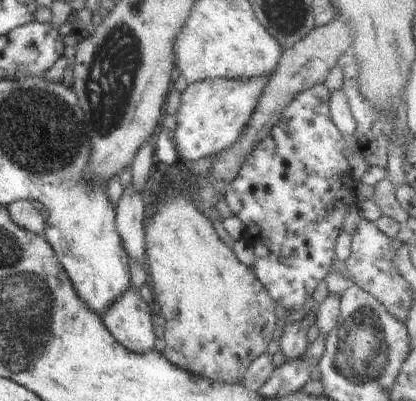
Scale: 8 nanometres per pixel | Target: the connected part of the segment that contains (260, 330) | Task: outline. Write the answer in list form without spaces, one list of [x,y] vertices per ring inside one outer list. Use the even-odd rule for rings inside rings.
[[[164,184],[161,199],[158,200],[162,204],[158,205],[157,212],[152,216],[153,218],[146,224],[145,228],[145,249],[148,254],[148,276],[150,277],[151,293],[149,299],[155,308],[155,313],[164,317],[165,324],[163,326],[164,349],[163,355],[177,367],[183,368],[191,372],[197,377],[204,377],[209,381],[220,381],[221,383],[240,383],[242,382],[246,371],[252,361],[260,356],[264,351],[268,350],[270,341],[272,340],[272,333],[275,330],[275,324],[278,318],[274,313],[274,307],[277,305],[275,300],[268,294],[264,285],[258,280],[252,268],[248,268],[236,258],[232,249],[218,237],[216,229],[212,226],[211,219],[202,214],[195,206],[194,201],[181,190],[176,190],[171,184]]]

